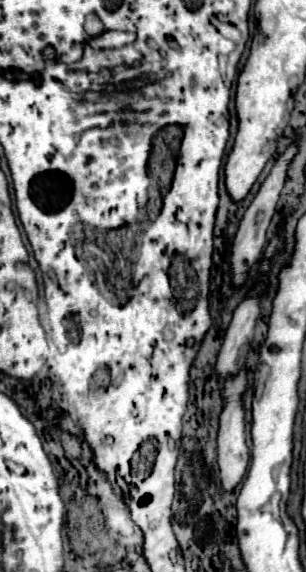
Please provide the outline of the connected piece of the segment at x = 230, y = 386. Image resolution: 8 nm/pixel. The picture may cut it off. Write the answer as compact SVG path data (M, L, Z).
M246 370L238 372L234 378L228 378L224 382L224 410L220 414L220 428L218 428L218 466L222 488L226 492L232 492L240 484L250 462L250 452L244 436L244 408L242 408L244 388L246 388Z

